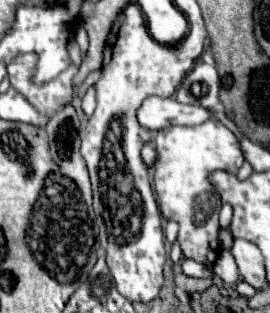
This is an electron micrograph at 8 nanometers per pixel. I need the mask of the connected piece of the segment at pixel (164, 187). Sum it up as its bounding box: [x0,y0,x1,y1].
[154,119,244,265]

